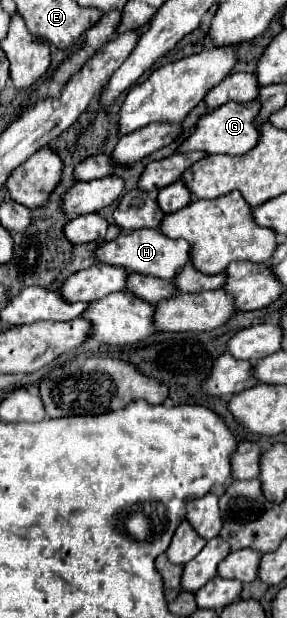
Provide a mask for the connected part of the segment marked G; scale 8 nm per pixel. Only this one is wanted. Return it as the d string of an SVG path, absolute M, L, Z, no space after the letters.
M248 101L248 103L226 103L208 115L200 119L194 133L180 145L178 151L190 153L190 151L206 151L208 155L214 153L226 153L226 155L244 155L248 153L260 139L260 125L256 123L256 117L260 113L260 101Z

